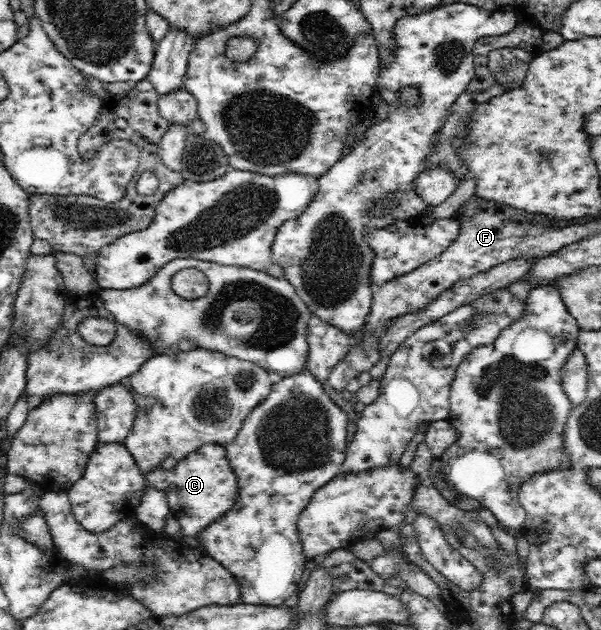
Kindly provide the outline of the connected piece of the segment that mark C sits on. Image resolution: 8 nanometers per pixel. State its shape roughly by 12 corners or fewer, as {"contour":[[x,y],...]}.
{"contour":[[220,444],[201,445],[145,480],[166,494],[180,543],[198,535],[238,497]]}

